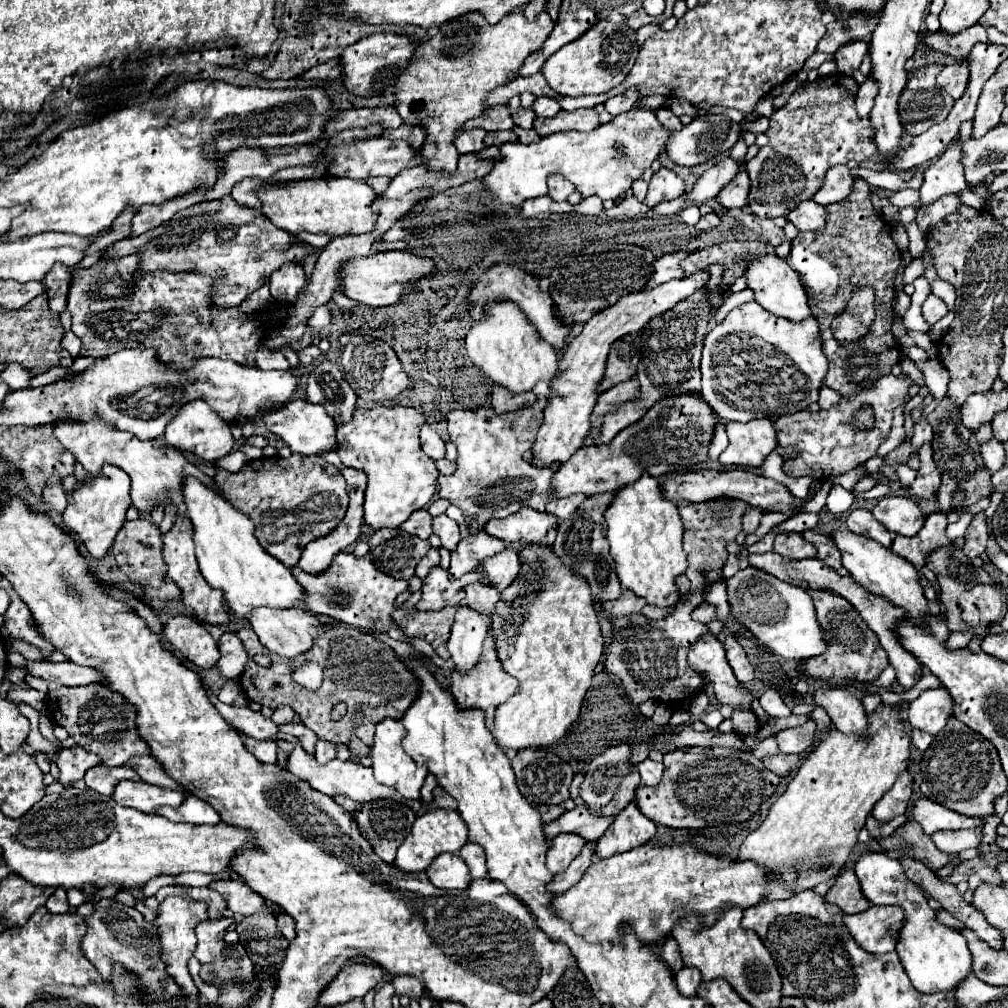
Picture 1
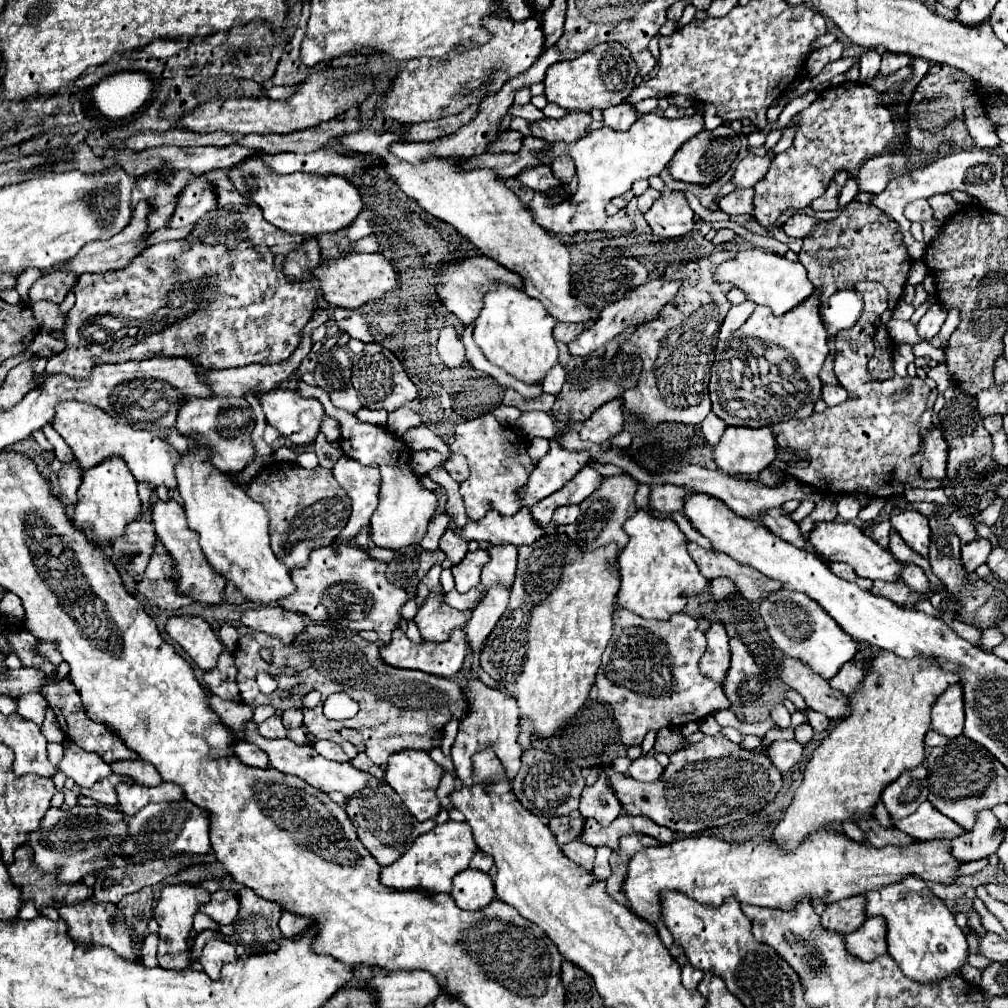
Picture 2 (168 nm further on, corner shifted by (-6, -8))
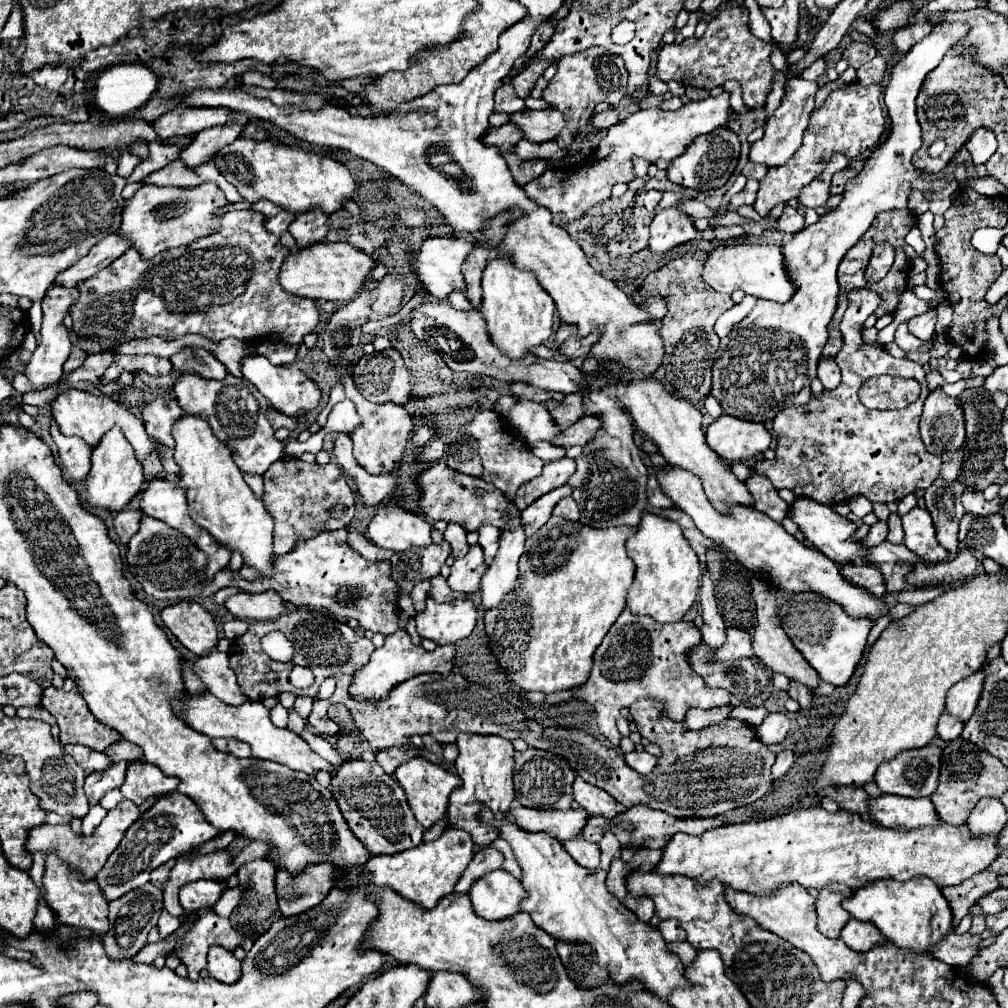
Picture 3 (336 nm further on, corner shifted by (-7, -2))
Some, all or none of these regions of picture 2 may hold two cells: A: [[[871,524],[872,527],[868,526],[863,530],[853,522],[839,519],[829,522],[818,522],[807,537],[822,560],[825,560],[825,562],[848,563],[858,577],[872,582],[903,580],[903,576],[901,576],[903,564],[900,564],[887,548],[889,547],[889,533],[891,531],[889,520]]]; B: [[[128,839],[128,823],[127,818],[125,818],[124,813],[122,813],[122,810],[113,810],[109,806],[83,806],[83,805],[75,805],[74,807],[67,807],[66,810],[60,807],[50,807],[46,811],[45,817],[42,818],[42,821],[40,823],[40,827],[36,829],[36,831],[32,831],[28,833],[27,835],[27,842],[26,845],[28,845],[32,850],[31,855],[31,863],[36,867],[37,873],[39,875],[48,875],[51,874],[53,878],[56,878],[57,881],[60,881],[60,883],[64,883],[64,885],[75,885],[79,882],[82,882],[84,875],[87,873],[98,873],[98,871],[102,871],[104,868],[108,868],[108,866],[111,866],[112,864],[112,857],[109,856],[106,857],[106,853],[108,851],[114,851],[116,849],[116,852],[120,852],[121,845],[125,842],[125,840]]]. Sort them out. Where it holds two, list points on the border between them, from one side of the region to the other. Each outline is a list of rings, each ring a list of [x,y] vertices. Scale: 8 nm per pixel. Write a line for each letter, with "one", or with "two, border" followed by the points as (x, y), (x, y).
A: two, border (863, 530), (865, 534), (887, 548)
B: one

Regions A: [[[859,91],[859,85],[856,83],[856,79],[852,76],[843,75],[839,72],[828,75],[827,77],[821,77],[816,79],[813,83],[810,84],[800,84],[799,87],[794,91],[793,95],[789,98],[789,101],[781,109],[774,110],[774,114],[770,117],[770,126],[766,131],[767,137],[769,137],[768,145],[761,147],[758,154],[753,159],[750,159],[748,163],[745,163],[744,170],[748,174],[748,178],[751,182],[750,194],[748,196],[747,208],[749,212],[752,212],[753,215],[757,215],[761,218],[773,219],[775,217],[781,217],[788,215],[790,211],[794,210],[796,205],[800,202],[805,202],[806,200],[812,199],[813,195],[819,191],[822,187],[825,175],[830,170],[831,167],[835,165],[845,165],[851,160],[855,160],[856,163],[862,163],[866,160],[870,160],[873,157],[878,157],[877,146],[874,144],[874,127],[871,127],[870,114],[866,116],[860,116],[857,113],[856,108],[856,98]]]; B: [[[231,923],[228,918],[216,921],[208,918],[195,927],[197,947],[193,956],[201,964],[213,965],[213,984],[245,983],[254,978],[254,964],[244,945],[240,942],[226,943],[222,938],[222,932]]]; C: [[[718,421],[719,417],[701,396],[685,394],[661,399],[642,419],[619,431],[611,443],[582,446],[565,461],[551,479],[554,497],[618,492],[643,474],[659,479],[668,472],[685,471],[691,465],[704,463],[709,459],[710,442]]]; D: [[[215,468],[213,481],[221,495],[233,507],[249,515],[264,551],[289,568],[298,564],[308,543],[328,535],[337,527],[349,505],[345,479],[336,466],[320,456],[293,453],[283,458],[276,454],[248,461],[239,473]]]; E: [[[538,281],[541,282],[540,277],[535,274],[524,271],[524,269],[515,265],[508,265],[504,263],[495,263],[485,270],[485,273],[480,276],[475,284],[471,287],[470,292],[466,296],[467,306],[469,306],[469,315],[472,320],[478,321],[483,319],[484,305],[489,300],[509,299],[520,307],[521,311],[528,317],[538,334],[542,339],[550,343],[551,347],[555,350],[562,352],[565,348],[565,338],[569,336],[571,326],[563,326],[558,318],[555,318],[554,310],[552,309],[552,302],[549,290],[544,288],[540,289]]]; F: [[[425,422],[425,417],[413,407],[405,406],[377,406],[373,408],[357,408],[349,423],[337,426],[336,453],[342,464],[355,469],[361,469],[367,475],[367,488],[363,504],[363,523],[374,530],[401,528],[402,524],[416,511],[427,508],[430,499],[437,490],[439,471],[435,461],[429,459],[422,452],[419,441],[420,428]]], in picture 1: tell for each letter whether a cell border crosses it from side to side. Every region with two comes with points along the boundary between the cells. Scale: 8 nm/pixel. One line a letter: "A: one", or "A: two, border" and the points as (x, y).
A: one
B: one
C: one
D: one
E: one
F: one

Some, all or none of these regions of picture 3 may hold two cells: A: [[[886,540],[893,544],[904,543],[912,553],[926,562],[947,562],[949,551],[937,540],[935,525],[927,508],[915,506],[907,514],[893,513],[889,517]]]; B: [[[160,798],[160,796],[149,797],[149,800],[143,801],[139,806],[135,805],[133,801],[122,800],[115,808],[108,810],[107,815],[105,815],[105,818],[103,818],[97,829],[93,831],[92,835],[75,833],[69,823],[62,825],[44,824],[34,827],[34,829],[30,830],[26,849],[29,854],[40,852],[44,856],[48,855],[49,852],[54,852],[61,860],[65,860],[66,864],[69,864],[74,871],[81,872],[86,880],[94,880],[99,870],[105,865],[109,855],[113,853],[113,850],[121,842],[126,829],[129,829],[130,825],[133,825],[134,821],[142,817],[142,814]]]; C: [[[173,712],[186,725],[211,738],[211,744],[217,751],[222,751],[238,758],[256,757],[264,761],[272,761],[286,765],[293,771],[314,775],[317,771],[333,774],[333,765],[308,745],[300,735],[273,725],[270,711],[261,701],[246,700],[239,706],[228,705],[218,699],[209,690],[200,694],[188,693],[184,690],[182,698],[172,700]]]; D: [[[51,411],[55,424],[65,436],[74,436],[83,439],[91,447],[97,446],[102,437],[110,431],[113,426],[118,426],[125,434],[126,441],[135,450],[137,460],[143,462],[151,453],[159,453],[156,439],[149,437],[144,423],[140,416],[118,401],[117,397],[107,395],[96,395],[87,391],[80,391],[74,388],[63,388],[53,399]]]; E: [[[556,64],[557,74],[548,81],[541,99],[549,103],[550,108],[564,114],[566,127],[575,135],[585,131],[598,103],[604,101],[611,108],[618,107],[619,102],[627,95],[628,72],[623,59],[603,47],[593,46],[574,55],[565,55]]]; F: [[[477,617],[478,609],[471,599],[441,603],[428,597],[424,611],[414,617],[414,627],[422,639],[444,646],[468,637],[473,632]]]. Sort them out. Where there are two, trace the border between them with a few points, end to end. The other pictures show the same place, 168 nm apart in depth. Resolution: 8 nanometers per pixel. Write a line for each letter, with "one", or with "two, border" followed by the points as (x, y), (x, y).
A: two, border (901, 515), (903, 529), (904, 542)
B: one
C: two, border (212, 739), (215, 737), (236, 738), (249, 747), (251, 755)
D: one
E: one
F: one

